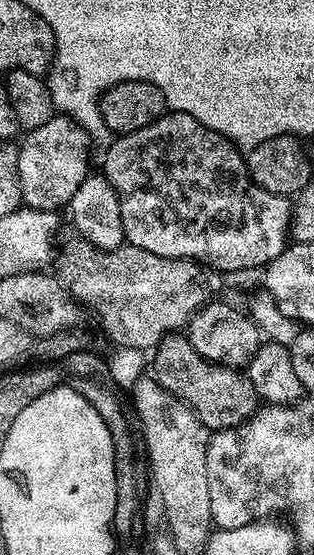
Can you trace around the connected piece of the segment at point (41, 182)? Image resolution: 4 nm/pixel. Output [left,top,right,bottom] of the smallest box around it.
[17,114,93,212]

